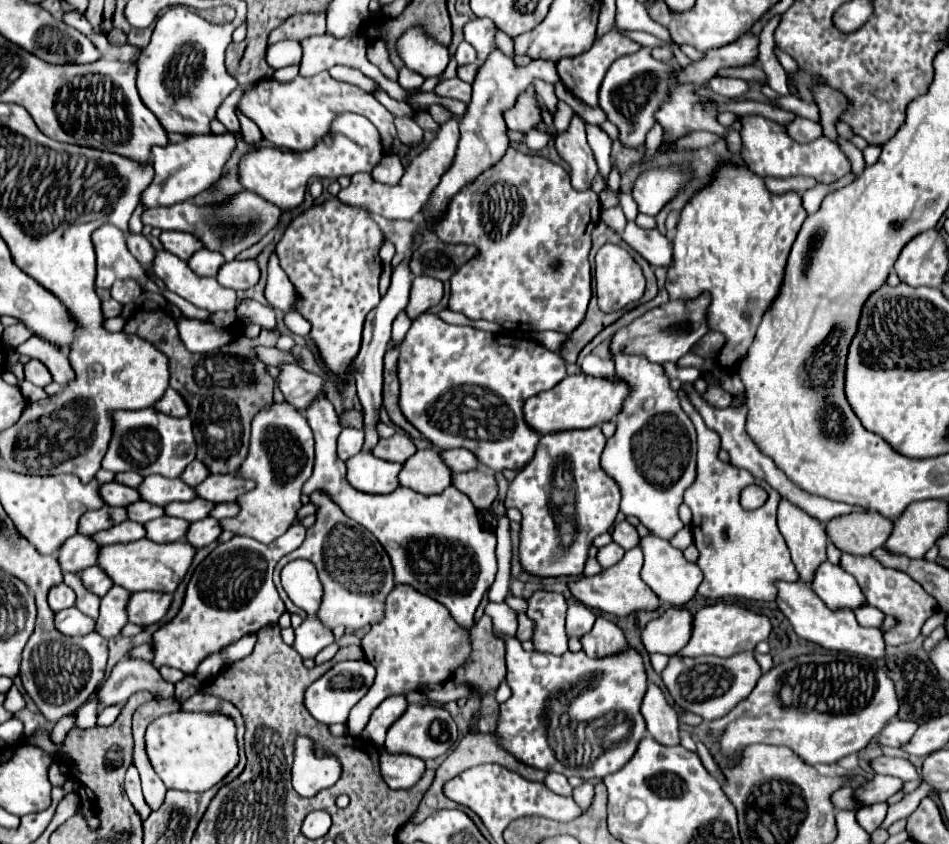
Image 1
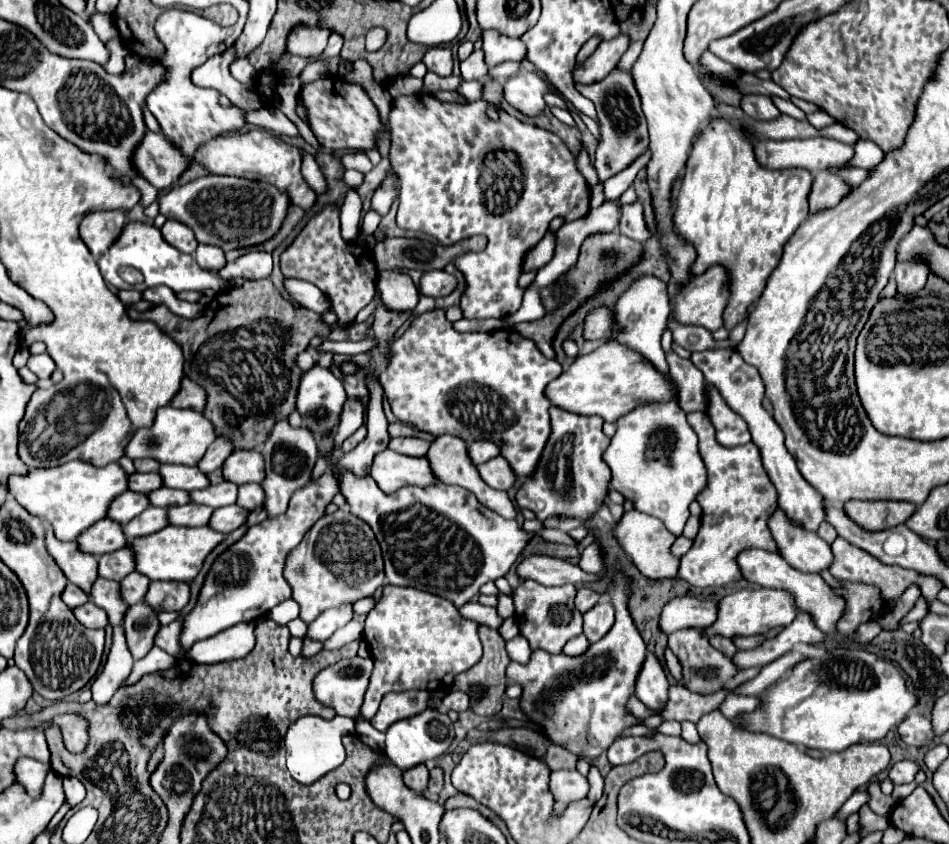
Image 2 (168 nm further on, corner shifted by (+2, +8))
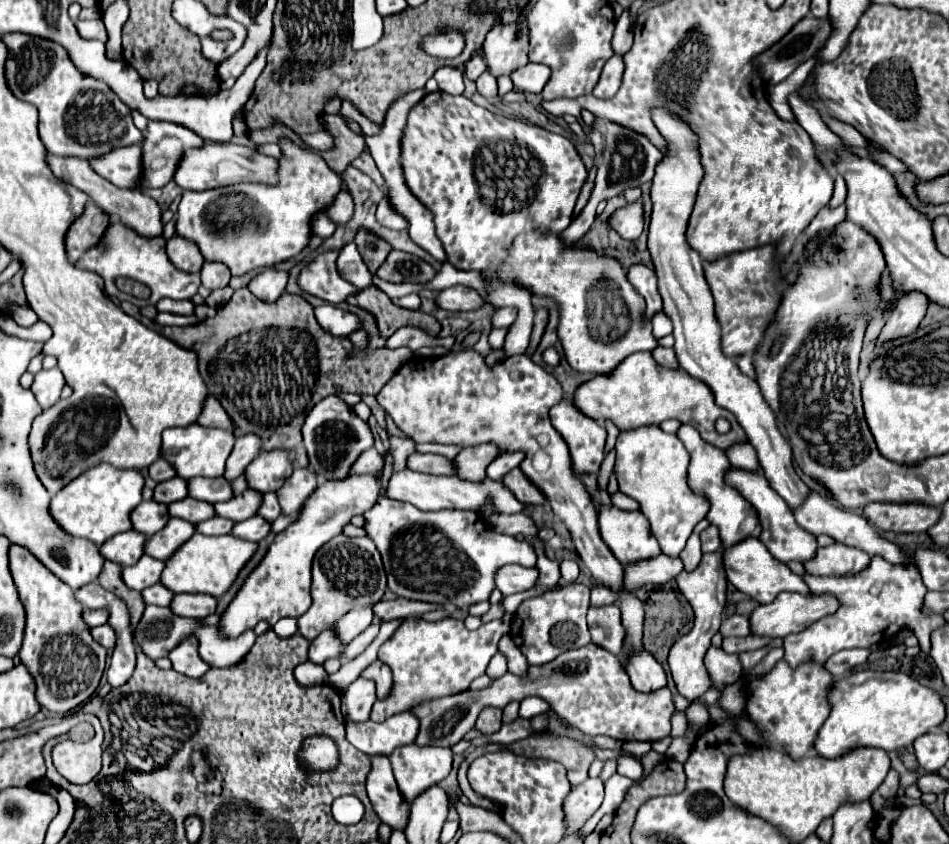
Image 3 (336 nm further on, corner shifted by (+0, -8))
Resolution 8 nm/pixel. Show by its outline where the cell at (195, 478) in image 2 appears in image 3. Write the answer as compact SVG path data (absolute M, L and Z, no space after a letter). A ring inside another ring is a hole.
M192 478L190 480L190 496L196 500L206 500L206 502L224 502L234 496L232 484L226 478Z

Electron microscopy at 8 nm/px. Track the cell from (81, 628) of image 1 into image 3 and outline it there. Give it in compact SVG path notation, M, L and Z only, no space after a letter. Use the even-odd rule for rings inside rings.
M104 624L104 626L96 626L92 628L92 636L96 642L100 642L104 648L112 650L116 646L116 632L110 624Z

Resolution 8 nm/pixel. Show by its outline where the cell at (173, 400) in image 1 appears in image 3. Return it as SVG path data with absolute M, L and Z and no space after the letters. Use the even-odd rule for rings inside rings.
M214 396L206 398L204 410L202 410L202 416L198 418L198 422L202 426L214 426L214 428L226 428L226 430L234 430L236 428L232 418L226 414L222 404Z

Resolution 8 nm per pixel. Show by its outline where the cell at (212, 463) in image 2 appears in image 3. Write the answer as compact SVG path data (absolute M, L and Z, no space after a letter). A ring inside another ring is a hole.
M250 432L250 434L240 436L234 444L234 450L232 450L228 462L226 462L224 478L234 480L236 476L240 476L246 470L246 466L260 454L260 450L262 450L262 440L258 434Z

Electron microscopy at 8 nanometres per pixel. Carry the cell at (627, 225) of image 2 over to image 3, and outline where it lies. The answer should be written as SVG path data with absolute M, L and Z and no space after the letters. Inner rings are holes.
M632 202L626 204L624 208L618 208L610 218L608 218L610 228L614 228L622 238L638 238L644 228L644 208L642 202Z

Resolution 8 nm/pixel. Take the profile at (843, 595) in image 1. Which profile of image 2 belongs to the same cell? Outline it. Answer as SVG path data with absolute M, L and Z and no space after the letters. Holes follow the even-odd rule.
M780 508L770 518L770 530L780 556L792 568L806 574L820 574L832 566L834 556L830 546L816 532L804 532L796 528L796 524L788 524L788 520L780 516Z

